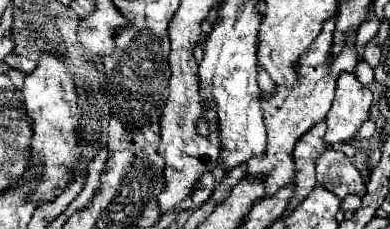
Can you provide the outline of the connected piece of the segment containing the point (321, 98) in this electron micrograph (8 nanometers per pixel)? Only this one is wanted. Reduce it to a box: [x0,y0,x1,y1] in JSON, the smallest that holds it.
[246,17,356,197]

